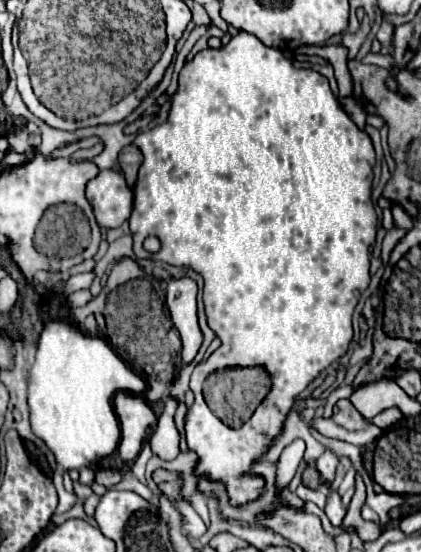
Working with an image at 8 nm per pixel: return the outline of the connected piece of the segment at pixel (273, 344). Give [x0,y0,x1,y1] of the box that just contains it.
[130,32,378,504]

